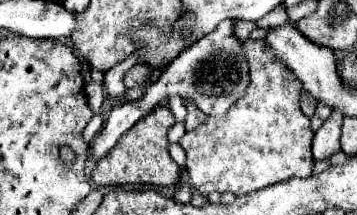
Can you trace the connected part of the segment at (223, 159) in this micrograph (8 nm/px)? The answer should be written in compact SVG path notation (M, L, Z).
M246 39L244 53L250 63L250 87L246 95L234 103L222 117L206 117L206 121L196 127L196 131L186 133L180 139L180 145L186 151L186 173L192 187L200 195L208 195L212 191L230 191L234 195L246 195L250 191L262 189L278 181L286 181L290 177L310 177L314 167L312 157L312 137L314 131L310 127L310 119L300 111L300 83L296 83L296 75L272 55L272 49L260 41Z

